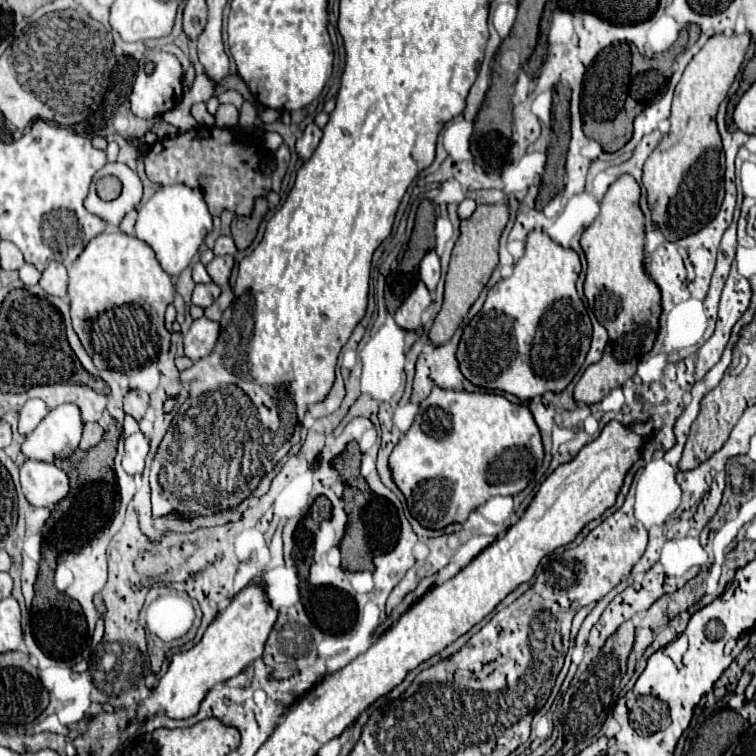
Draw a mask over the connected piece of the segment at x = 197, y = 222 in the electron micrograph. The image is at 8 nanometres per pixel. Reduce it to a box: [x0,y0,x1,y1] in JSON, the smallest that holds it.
[135,185,211,277]

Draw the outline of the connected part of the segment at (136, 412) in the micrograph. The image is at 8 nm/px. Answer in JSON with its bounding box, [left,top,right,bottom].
[123,391,149,421]

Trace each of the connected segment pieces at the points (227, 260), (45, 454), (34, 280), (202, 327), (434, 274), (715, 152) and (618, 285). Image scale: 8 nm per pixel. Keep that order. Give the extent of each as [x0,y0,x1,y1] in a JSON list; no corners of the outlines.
[[207,255,233,287],[21,403,83,461],[19,263,41,285],[183,317,219,361],[419,249,441,293],[643,33,751,241],[575,175,661,403]]

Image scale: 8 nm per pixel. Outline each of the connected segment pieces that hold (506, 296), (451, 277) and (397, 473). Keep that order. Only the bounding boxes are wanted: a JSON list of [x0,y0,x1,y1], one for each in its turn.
[[457,229,591,403],[429,205,509,345],[389,387,543,529]]

